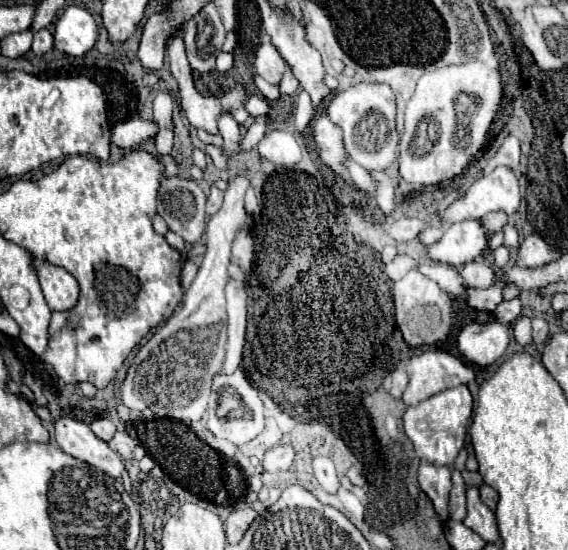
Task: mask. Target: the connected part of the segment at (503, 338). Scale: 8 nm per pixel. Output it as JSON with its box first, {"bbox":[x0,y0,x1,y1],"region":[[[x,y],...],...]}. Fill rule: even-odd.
{"bbox":[457,323,513,365],"region":[[[469,323],[457,337],[457,347],[463,357],[477,365],[495,363],[507,349],[513,329],[509,323]]]}

